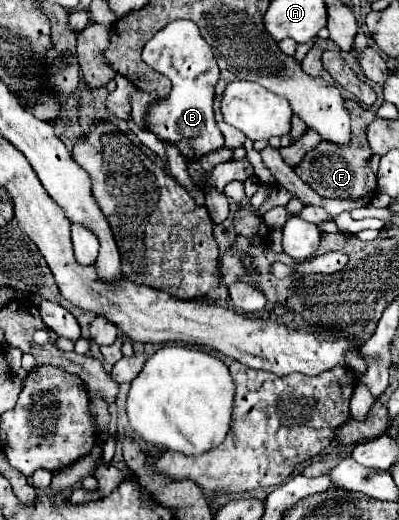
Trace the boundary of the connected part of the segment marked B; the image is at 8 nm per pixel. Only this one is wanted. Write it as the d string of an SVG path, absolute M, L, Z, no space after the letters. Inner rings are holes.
M180 19L160 29L142 51L142 59L154 69L164 71L172 81L172 91L166 99L160 99L146 115L146 127L158 135L158 139L174 143L188 161L198 161L202 155L224 147L224 137L214 121L214 89L220 79L220 69L210 43L202 37L198 25Z

